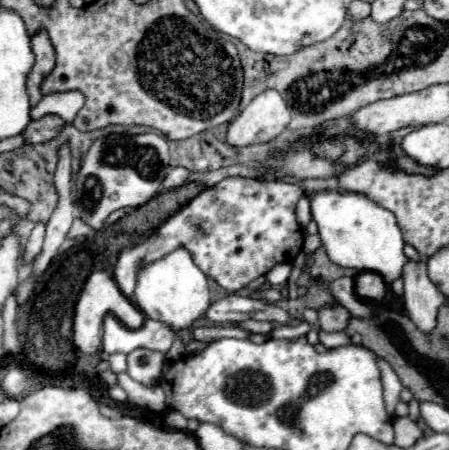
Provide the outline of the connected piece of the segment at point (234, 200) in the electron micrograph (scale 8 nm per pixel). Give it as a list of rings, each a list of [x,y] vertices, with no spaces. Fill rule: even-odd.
[[[226,178],[218,182],[212,188],[202,190],[198,196],[194,196],[188,204],[184,204],[176,214],[172,214],[152,236],[148,236],[144,242],[136,244],[132,250],[122,250],[118,256],[118,262],[114,264],[114,280],[118,282],[118,288],[124,296],[132,296],[138,280],[138,272],[142,266],[162,260],[176,248],[186,248],[194,260],[194,264],[210,276],[218,286],[222,286],[228,294],[234,294],[248,286],[254,278],[266,274],[270,268],[274,268],[280,262],[296,258],[296,254],[302,248],[304,236],[302,228],[296,220],[296,202],[304,194],[304,188],[298,184],[288,182],[260,182],[254,178]]]

